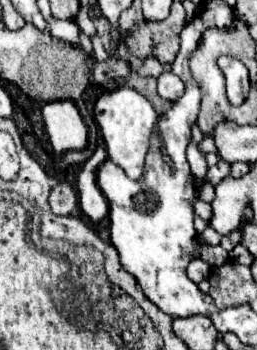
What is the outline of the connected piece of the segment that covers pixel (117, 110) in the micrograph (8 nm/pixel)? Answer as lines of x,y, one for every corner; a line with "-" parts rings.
120,87
116,91
106,91
98,97
94,105
94,117
96,123
100,125
108,159
120,165
130,179
134,181
142,179
144,159
150,151
150,137
156,131
156,123
158,123
158,113
152,107
152,103
146,97
142,97
138,91
130,87

